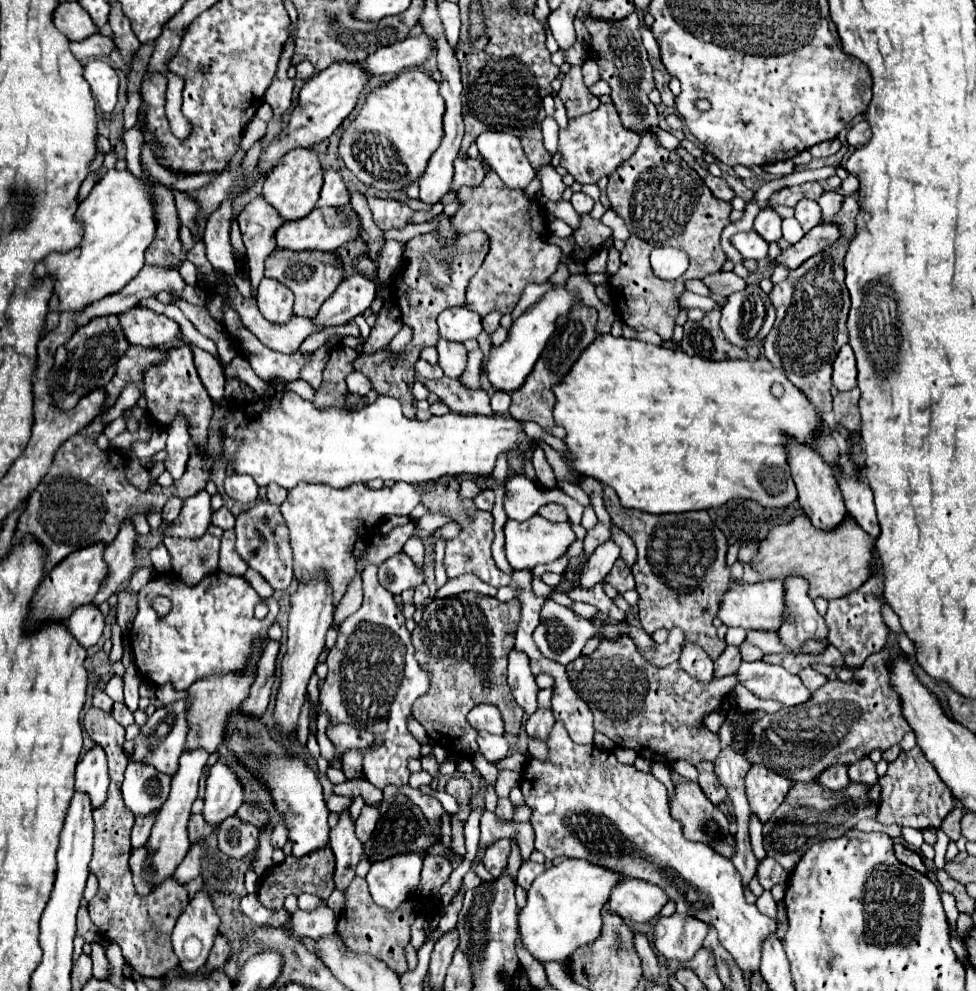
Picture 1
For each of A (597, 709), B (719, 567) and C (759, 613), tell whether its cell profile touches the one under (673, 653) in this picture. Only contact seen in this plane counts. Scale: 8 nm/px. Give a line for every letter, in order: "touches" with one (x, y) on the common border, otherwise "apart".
A: touches (658, 665)
B: touches (680, 630)
C: apart

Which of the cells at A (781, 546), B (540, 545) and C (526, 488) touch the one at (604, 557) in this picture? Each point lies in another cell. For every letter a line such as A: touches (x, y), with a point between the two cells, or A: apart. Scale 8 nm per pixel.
A: apart
B: apart
C: apart

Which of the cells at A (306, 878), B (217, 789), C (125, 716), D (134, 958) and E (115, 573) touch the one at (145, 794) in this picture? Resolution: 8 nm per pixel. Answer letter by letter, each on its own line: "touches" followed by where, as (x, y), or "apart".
A: apart
B: apart
C: apart
D: touches (120, 791)
E: apart

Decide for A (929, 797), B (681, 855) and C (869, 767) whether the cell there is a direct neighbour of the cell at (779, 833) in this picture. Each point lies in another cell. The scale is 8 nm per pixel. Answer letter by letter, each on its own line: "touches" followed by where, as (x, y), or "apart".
A: touches (878, 810)
B: apart
C: touches (861, 782)

